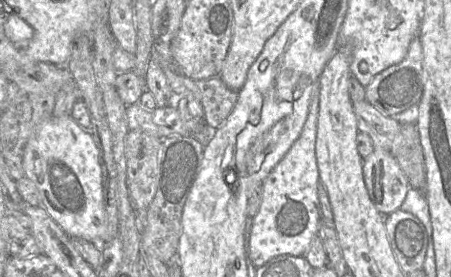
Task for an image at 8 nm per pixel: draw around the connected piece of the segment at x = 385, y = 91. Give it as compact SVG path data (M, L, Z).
M416 35L409 46L406 57L377 74L365 87L365 101L387 116L396 115L413 105L417 105L423 93L423 51Z

